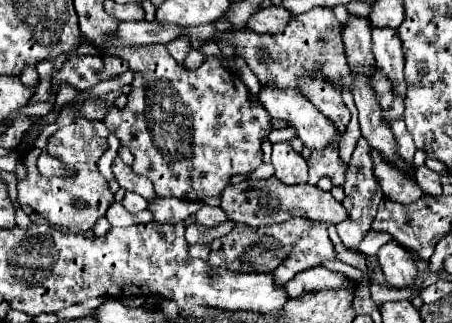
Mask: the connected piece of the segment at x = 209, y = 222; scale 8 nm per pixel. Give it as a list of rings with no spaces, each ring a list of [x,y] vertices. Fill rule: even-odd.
[[[204,205],[198,213],[196,213],[196,221],[202,227],[216,227],[222,221],[226,221],[226,213],[222,213],[220,207],[208,207]]]

